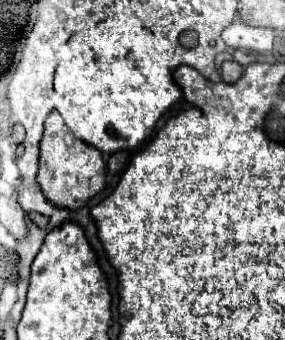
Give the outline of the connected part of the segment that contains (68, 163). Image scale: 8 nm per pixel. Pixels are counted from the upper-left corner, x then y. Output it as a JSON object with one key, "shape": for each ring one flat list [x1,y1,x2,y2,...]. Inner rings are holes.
{"shape":[[53,110,45,120,45,132,39,144,39,172,37,182,45,194,45,198,57,208,69,208,77,212,87,204,89,198,99,194,105,188,105,162,103,154,85,146,79,138,75,138,69,128,63,124,63,118,57,110]]}

